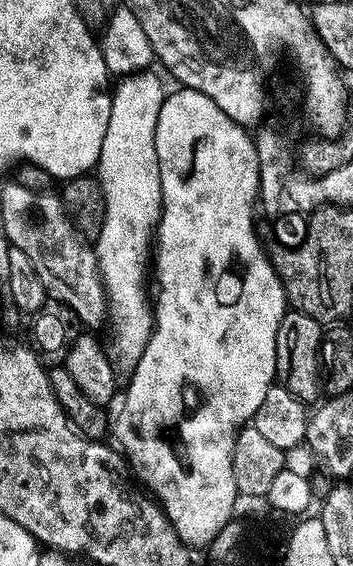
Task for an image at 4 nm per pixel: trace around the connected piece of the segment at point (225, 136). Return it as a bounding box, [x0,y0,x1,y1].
[113,86,289,550]

